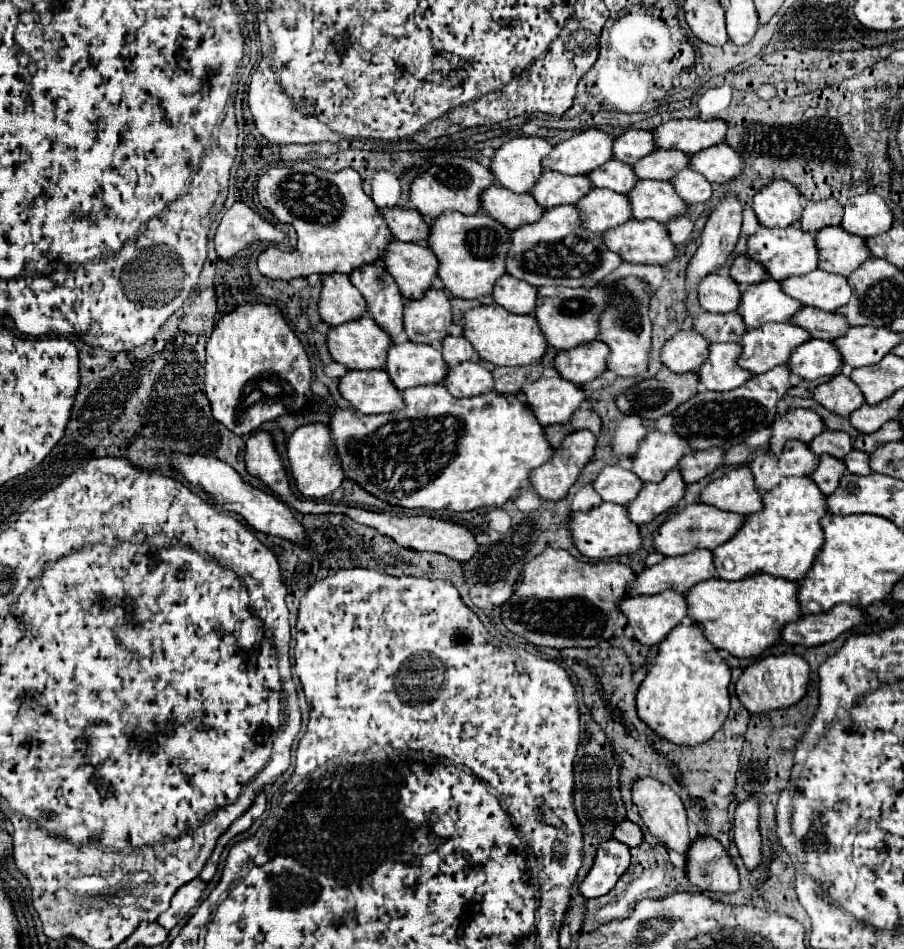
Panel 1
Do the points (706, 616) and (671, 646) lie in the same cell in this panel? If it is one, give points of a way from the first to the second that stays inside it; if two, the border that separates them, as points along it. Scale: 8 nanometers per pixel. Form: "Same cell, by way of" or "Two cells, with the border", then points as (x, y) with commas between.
Two cells, with the border (693, 622), (699, 623), (699, 626), (703, 627), (707, 640), (710, 640), (711, 644), (714, 644), (722, 653)

